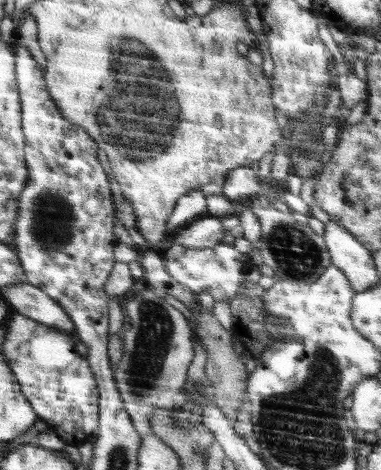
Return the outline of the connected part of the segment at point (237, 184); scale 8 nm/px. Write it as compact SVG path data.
M238 167L233 169L226 178L222 195L235 203L240 197L253 197L260 194L264 189L262 182L259 182L256 177L255 167Z

